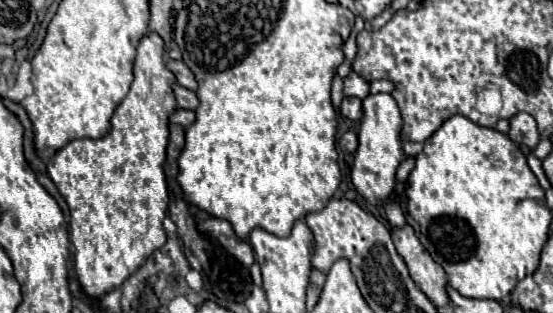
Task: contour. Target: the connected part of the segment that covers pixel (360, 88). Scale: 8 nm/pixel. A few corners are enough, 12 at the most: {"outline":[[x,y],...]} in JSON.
{"outline":[[355,71],[345,77],[343,91],[365,99],[369,95],[369,83]]}

